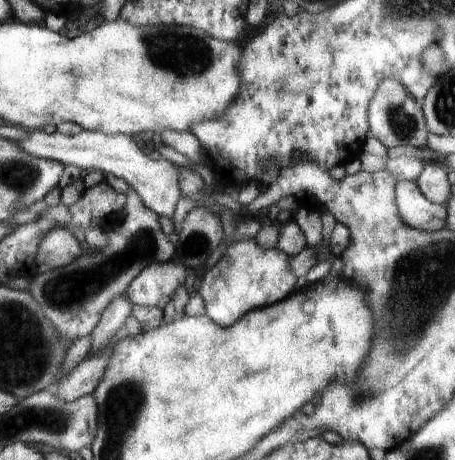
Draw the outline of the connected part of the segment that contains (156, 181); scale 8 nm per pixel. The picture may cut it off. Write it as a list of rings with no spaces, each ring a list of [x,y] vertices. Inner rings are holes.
[[[84,129],[77,135],[65,135],[59,130],[48,134],[44,130],[29,131],[29,137],[18,140],[21,147],[34,157],[44,157],[50,161],[57,160],[61,163],[73,164],[87,170],[101,170],[104,174],[114,174],[123,178],[134,189],[139,192],[141,203],[159,217],[171,220],[176,204],[180,200],[182,189],[179,185],[179,172],[181,168],[162,157],[154,160],[153,157],[145,155],[142,145],[138,144],[136,138],[130,135],[118,133],[108,135],[103,132]]]

